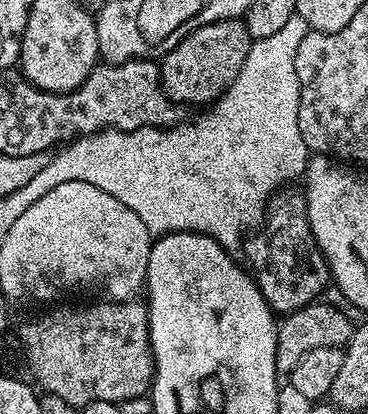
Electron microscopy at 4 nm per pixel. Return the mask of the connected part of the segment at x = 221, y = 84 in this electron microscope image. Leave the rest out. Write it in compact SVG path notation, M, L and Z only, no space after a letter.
M242 17L205 24L189 32L185 40L181 40L168 54L163 55L159 62L159 85L172 102L184 107L214 104L233 84L233 80L237 80L245 64L245 56L249 56L252 41L247 23Z

